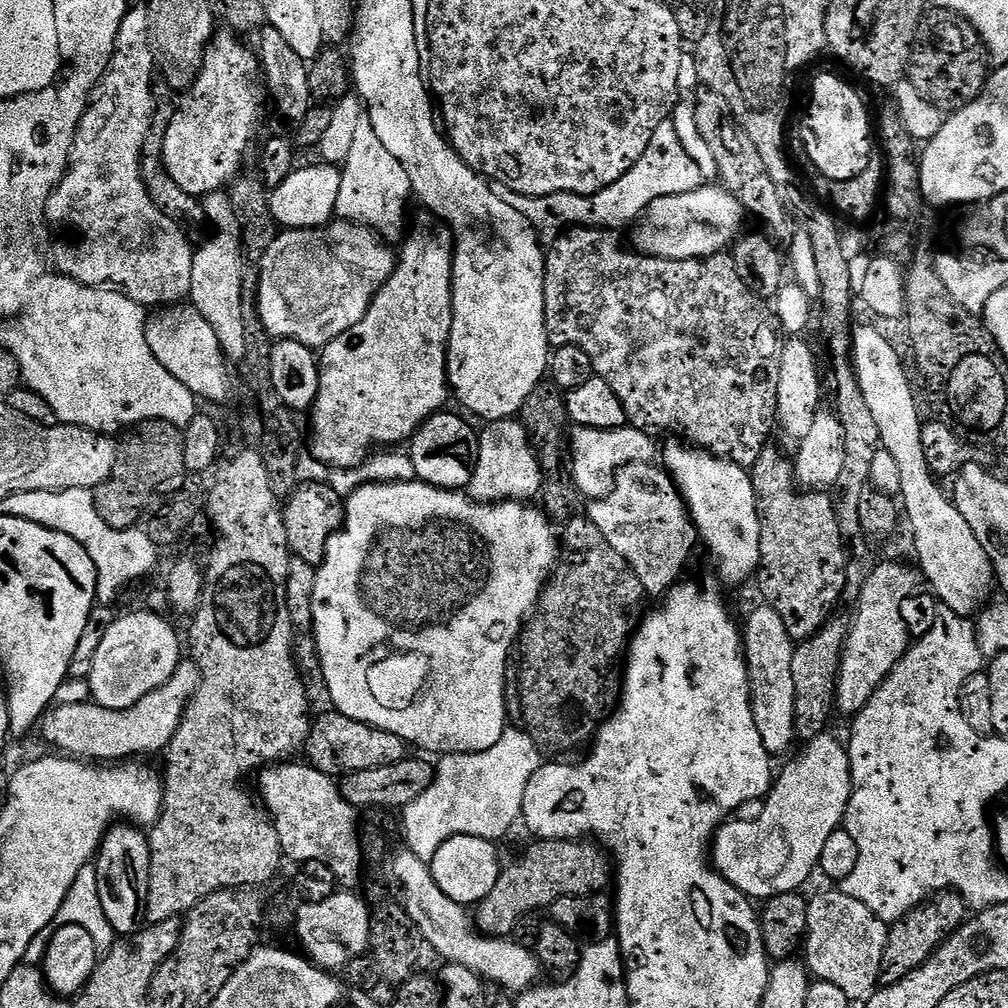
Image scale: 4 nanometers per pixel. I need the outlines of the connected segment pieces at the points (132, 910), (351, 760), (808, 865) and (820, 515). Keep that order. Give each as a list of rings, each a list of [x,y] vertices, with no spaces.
[[[131,822],[113,823],[100,842],[94,867],[98,874],[98,896],[102,898],[102,910],[106,910],[110,926],[117,937],[133,936],[146,924],[144,911],[150,890],[150,846],[147,835]]]
[[[328,710],[325,716],[317,715],[313,719],[306,745],[307,752],[306,760],[312,767],[327,776],[343,778],[358,770],[374,770],[374,766],[391,766],[394,762],[402,762],[409,755],[410,748],[402,738],[398,738],[398,734],[390,734],[390,730],[372,728],[370,725],[358,722],[354,718],[346,718],[340,712]]]
[[[817,734],[807,741],[804,752],[800,752],[784,769],[779,769],[772,791],[764,800],[762,814],[755,822],[742,822],[732,818],[716,829],[710,849],[710,860],[717,872],[726,878],[733,889],[744,896],[753,896],[763,902],[778,894],[800,892],[803,884],[820,867],[822,850],[830,842],[830,834],[842,827],[844,815],[852,793],[852,771],[845,741],[835,740],[829,734]]]
[[[767,446],[762,450],[761,457],[750,468],[754,494],[756,495],[756,505],[760,515],[760,566],[758,569],[758,581],[760,580],[760,592],[763,603],[769,604],[778,614],[782,614],[782,622],[786,622],[786,630],[790,634],[793,642],[808,640],[815,636],[825,624],[833,619],[832,611],[836,608],[836,603],[840,600],[840,595],[844,592],[844,587],[848,584],[848,552],[846,547],[846,537],[840,531],[840,520],[836,516],[836,501],[827,491],[824,490],[801,490],[796,483],[796,470],[791,459],[788,460],[779,452],[775,446]]]

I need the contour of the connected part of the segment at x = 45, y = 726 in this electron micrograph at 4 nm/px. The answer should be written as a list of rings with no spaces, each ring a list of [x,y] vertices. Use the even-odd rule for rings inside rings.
[[[184,658],[165,684],[150,690],[150,694],[134,702],[134,706],[104,708],[95,702],[57,703],[56,708],[50,709],[45,716],[43,713],[38,732],[44,735],[46,743],[56,747],[53,749],[88,762],[124,762],[129,758],[144,758],[147,752],[160,754],[167,748],[170,738],[174,738],[184,716],[184,708],[199,688],[198,666],[195,660]]]

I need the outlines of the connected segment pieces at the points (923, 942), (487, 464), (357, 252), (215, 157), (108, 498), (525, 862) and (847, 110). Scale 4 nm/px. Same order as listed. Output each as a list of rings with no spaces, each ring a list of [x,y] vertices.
[[[935,892],[924,903],[891,925],[886,938],[886,954],[882,954],[880,984],[893,984],[906,974],[921,968],[943,946],[949,936],[953,936],[970,915],[970,905],[957,892]]]
[[[519,419],[494,420],[479,429],[480,449],[467,495],[481,504],[494,504],[502,500],[528,502],[531,496],[539,497],[544,487],[544,475],[532,449],[532,439]]]
[[[329,222],[323,228],[281,231],[258,262],[258,307],[262,326],[276,340],[297,340],[313,350],[323,350],[334,338],[362,322],[376,292],[396,269],[398,256],[392,248],[379,232],[351,222]]]
[[[231,30],[217,31],[208,45],[202,70],[198,78],[183,93],[180,105],[175,105],[168,129],[164,135],[162,159],[164,171],[190,198],[203,198],[211,192],[227,189],[237,176],[241,175],[244,155],[252,148],[260,132],[260,119],[264,116],[266,84],[262,79],[262,67],[257,53],[243,44],[241,37]]]
[[[147,420],[135,425],[129,432],[132,433],[125,438],[124,444],[122,440],[119,445],[116,465],[110,478],[106,478],[106,482],[102,482],[94,492],[100,517],[112,528],[121,527],[120,516],[139,517],[147,509],[154,498],[156,490],[153,488],[158,481],[163,489],[168,490],[186,476],[181,425],[165,420]]]
[[[537,839],[524,852],[521,860],[516,860],[512,865],[501,871],[497,885],[491,890],[483,901],[475,905],[474,923],[486,936],[508,938],[512,931],[527,918],[531,912],[539,908],[551,909],[552,904],[563,896],[593,896],[596,892],[604,892],[610,884],[610,860],[603,847],[583,839],[574,840],[541,840]]]
[[[824,72],[821,76],[816,76],[812,80],[812,97],[808,100],[808,117],[804,120],[804,148],[808,151],[808,160],[821,173],[819,174],[826,180],[849,180],[854,178],[854,174],[862,174],[862,170],[866,170],[866,162],[873,159],[874,152],[872,152],[872,136],[874,140],[874,124],[868,121],[868,108],[864,105],[864,100],[843,80],[840,76],[831,76],[830,73]]]

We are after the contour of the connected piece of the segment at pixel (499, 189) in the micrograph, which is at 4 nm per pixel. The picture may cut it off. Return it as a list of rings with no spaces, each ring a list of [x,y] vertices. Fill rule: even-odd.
[[[671,119],[662,122],[658,130],[654,130],[654,138],[650,138],[650,146],[646,146],[646,154],[618,182],[606,186],[592,196],[579,196],[563,192],[553,196],[523,196],[501,184],[495,185],[498,198],[506,202],[506,206],[514,206],[518,214],[522,214],[532,223],[537,233],[544,234],[547,228],[559,229],[561,226],[583,226],[585,228],[619,229],[619,224],[627,225],[635,221],[658,198],[666,198],[670,194],[686,194],[690,190],[701,187],[702,181],[698,166],[694,166],[694,158],[686,154],[682,146],[682,138],[678,138],[678,130]]]

